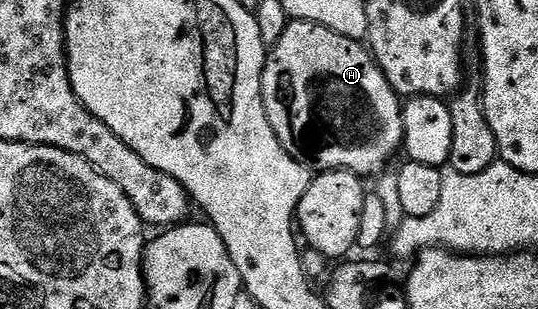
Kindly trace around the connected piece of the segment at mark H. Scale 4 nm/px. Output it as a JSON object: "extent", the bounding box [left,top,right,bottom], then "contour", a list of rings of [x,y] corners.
{"extent":[262,20,404,178],"contour":[[[291,20],[289,26],[280,34],[280,42],[276,42],[269,49],[266,69],[262,71],[262,105],[266,111],[268,122],[276,134],[276,138],[300,163],[305,164],[311,170],[318,172],[354,172],[363,178],[377,177],[382,163],[393,154],[394,151],[403,147],[404,122],[402,121],[403,101],[400,99],[394,87],[388,82],[388,78],[382,73],[374,60],[373,55],[365,43],[348,38],[344,34],[336,34],[336,30],[328,30],[328,26],[308,22],[307,20]]]}

